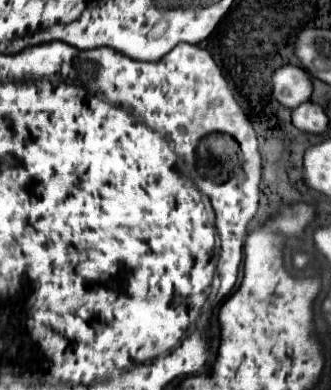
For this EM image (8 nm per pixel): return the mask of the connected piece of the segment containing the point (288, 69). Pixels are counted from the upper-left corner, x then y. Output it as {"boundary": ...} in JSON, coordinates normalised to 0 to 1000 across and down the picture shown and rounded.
{"boundary":[[[855,169],[825,190],[825,246],[867,277],[934,262],[946,241],[940,195],[897,169]]]}

